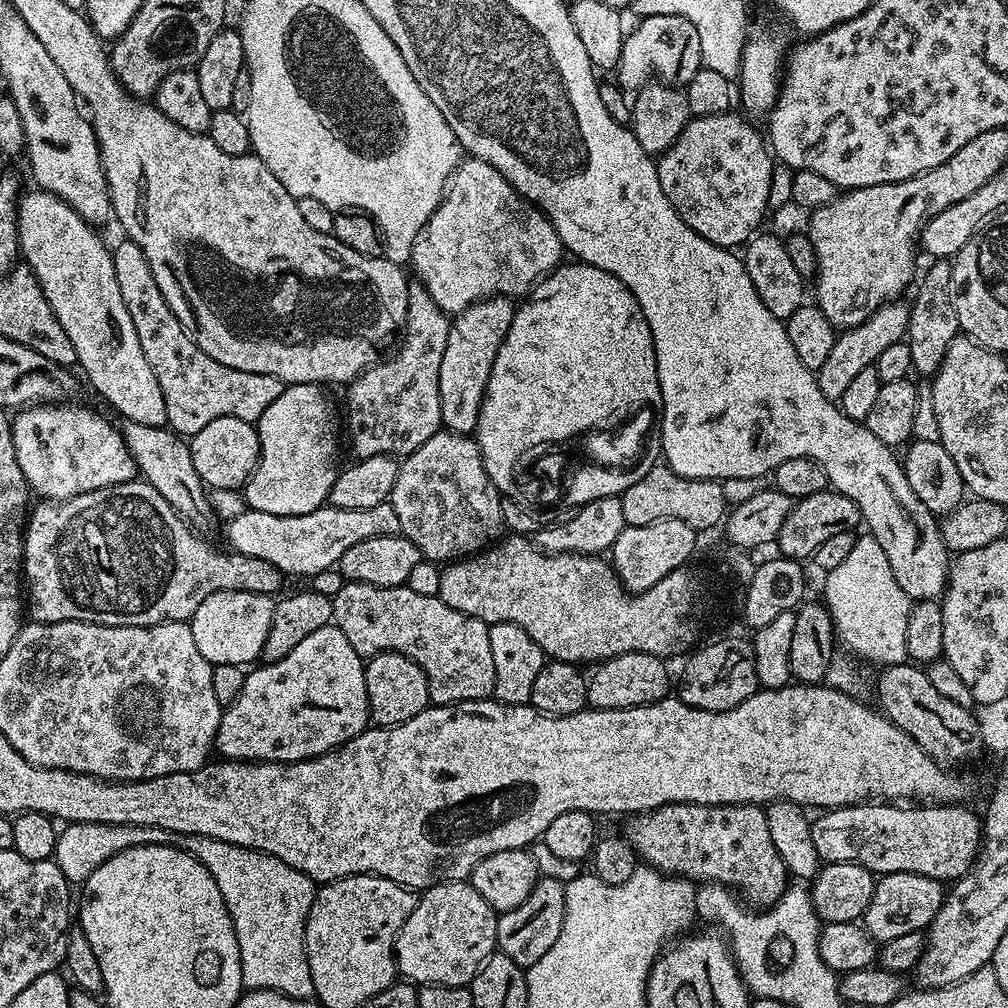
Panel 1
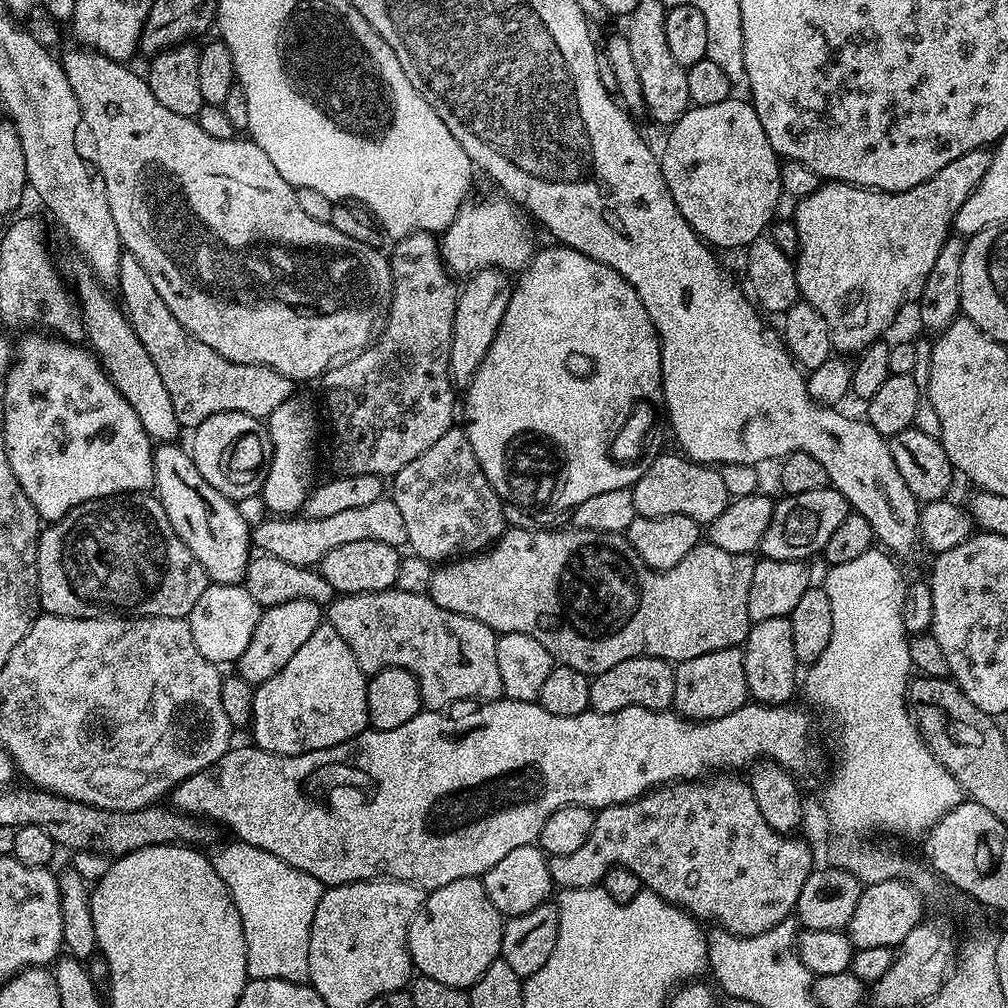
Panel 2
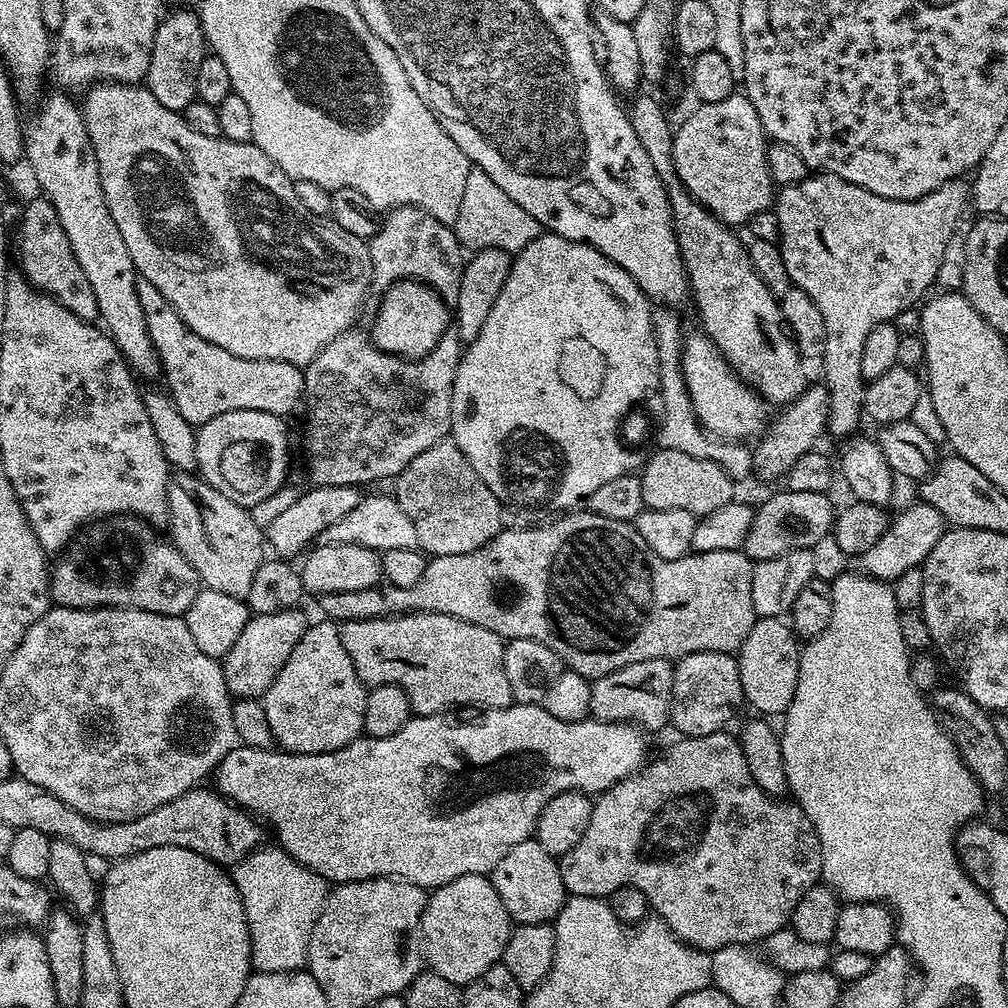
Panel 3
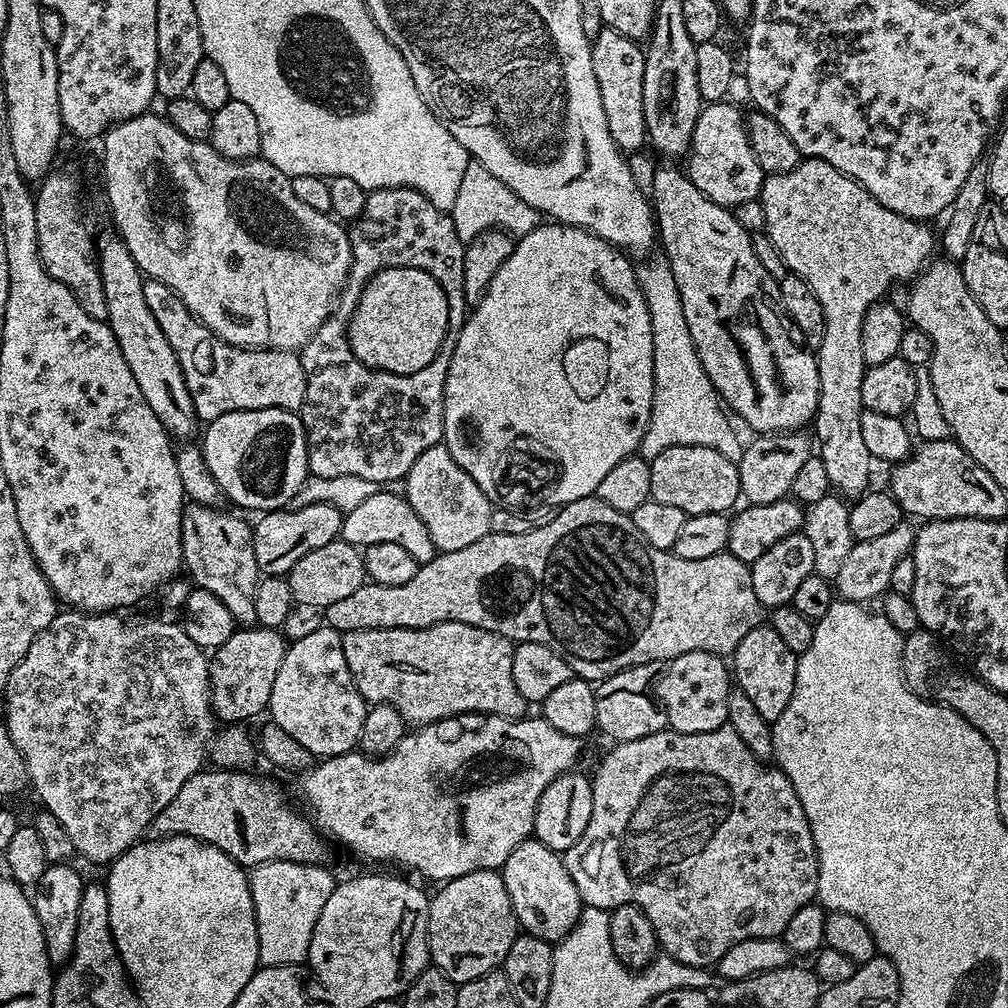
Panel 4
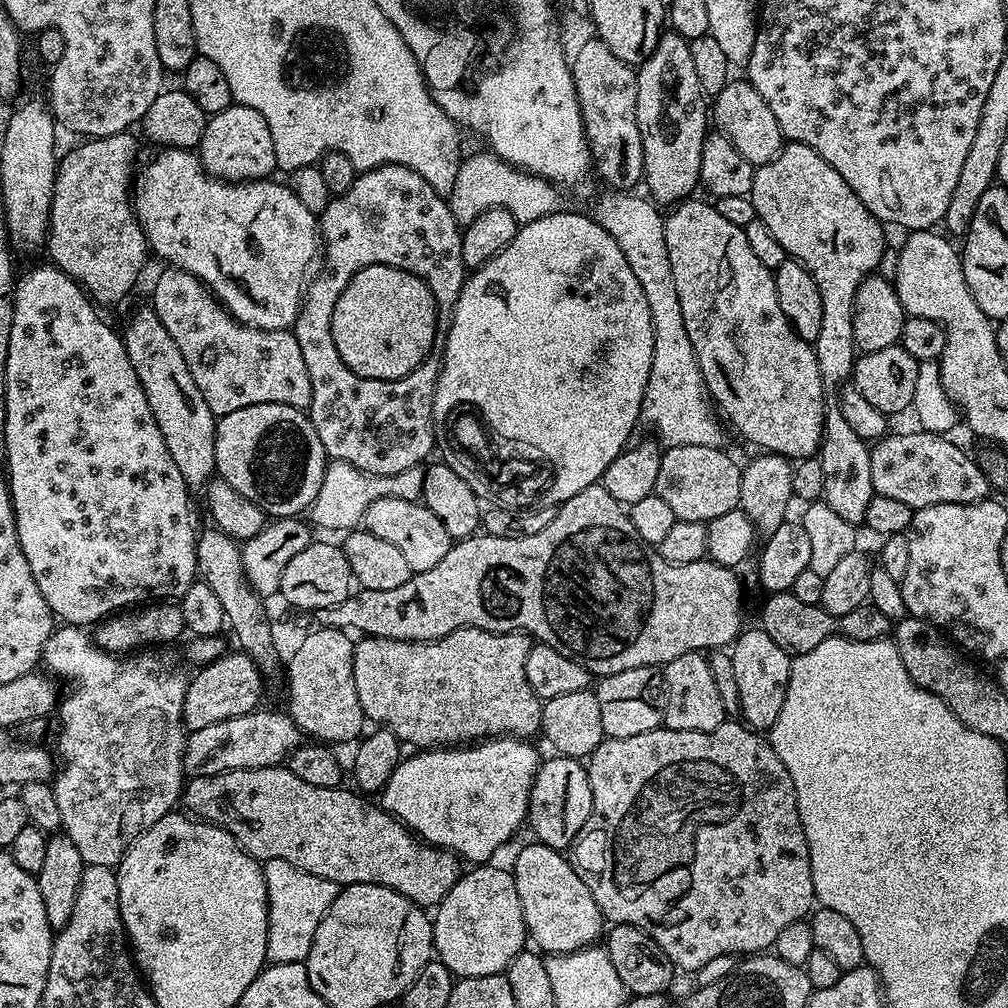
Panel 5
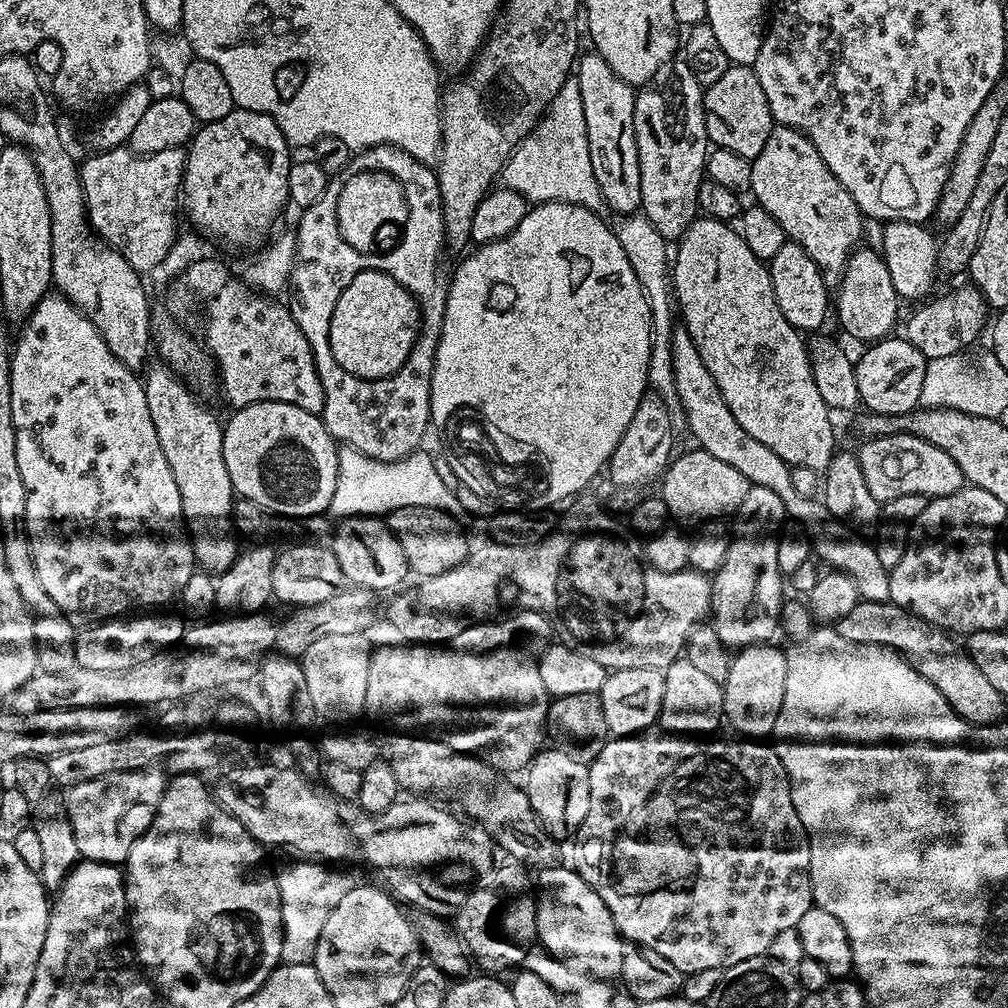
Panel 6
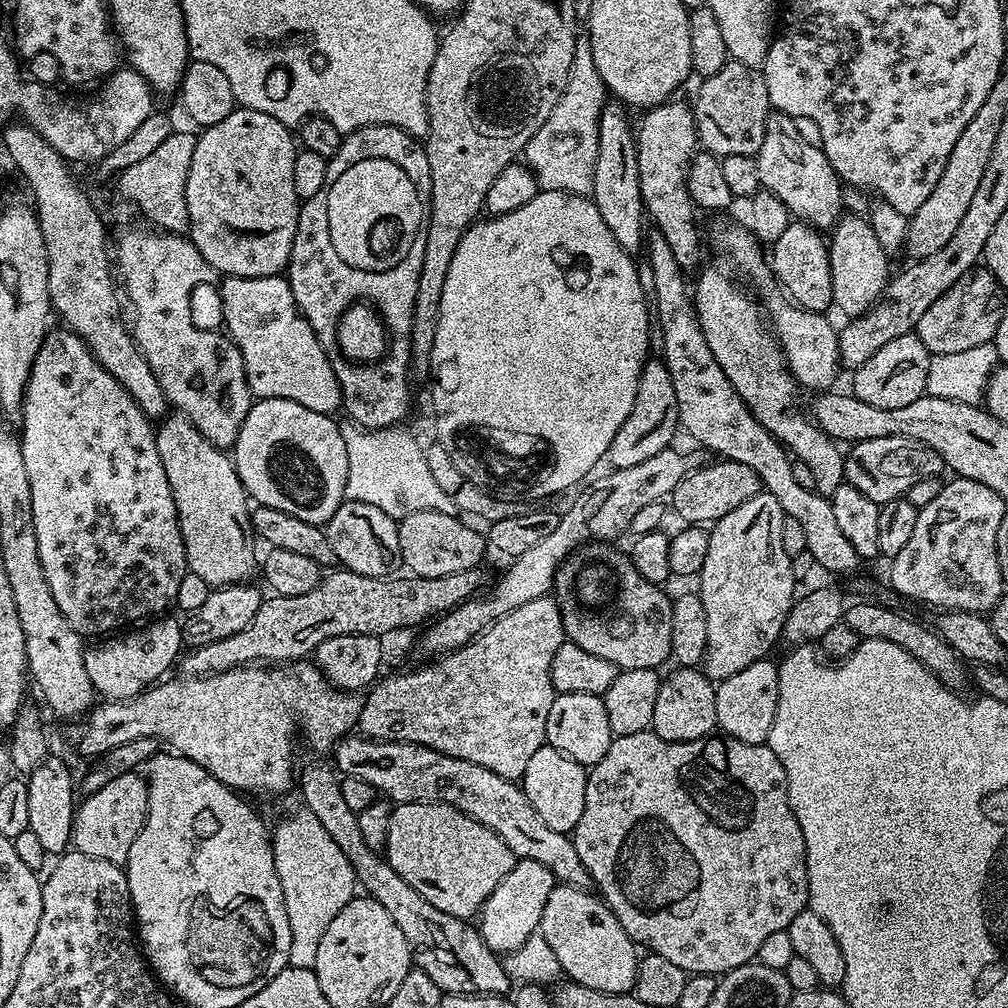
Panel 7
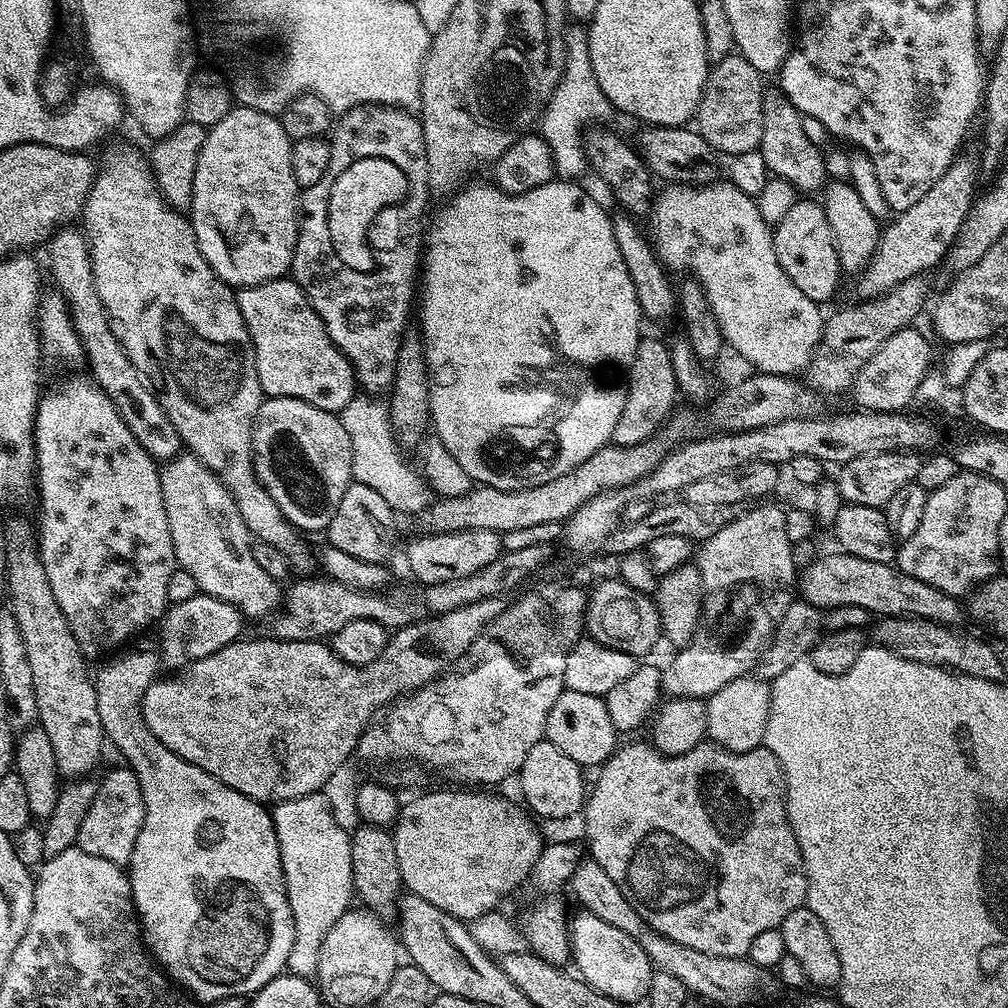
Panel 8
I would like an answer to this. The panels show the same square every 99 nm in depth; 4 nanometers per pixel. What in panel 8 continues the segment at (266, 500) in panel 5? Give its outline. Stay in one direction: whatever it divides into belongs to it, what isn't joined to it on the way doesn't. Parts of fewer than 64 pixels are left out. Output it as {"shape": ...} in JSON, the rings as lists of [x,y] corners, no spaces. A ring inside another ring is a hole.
{"shape":[[[274,396],[265,399],[256,416],[256,428],[252,431],[252,461],[256,467],[256,476],[260,485],[274,498],[278,510],[301,533],[323,533],[328,523],[338,510],[338,502],[342,502],[342,494],[346,494],[352,479],[352,447],[350,434],[346,434],[346,426],[342,426],[339,415],[318,412],[301,400],[291,400],[285,396]]]}

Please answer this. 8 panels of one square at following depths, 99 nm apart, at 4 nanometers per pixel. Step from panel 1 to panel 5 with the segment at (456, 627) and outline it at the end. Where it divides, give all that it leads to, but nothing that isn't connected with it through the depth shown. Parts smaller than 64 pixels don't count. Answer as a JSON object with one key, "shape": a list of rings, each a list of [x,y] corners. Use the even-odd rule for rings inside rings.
{"shape":[[[459,628],[437,640],[391,640],[377,636],[364,636],[354,644],[354,686],[358,690],[358,702],[362,706],[365,717],[373,720],[373,725],[389,728],[401,741],[424,740],[428,736],[428,728],[441,736],[441,741],[456,742],[459,736],[468,738],[495,738],[498,736],[514,736],[532,738],[540,732],[540,710],[542,701],[534,694],[530,682],[526,680],[526,658],[530,654],[533,641],[524,632],[487,632],[484,628]]]}

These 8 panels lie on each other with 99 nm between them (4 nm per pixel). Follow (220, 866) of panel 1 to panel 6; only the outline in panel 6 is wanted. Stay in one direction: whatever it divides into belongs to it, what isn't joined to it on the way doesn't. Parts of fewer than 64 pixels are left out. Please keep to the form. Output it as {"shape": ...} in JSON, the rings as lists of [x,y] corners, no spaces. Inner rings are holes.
{"shape":[[[297,859],[296,864],[288,864],[281,872],[275,873],[280,905],[282,906],[282,954],[285,964],[310,964],[318,950],[318,937],[322,934],[322,926],[326,926],[326,918],[330,918],[334,906],[350,894],[354,887],[346,873],[339,867],[329,866],[324,862]]]}

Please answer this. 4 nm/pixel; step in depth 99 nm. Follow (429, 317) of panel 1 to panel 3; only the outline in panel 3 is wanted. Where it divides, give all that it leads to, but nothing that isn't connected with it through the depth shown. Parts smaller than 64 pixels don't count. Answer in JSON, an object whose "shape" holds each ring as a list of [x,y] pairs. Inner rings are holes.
{"shape":[[[409,204],[391,209],[385,216],[388,217],[379,221],[376,233],[367,241],[372,263],[371,291],[383,294],[400,280],[417,280],[431,287],[447,305],[455,306],[466,263],[455,231],[438,222],[434,214]],[[449,326],[444,336],[434,346],[432,352],[420,359],[404,359],[401,356],[388,355],[382,349],[378,349],[367,335],[364,336],[357,330],[349,330],[338,334],[326,347],[313,358],[303,369],[304,373],[304,394],[302,397],[303,407],[308,407],[308,425],[304,428],[304,456],[308,459],[308,476],[315,486],[365,486],[371,480],[391,481],[397,477],[404,467],[410,465],[424,450],[429,450],[440,440],[449,435],[452,427],[452,415],[450,414],[450,402],[454,390],[454,374],[458,370],[458,362],[462,355],[462,341],[458,330]]]}

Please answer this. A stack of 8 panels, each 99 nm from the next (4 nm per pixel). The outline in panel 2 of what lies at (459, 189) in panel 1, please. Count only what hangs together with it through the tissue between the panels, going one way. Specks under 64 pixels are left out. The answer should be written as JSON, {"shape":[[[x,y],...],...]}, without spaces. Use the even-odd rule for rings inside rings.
{"shape":[[[496,196],[489,200],[473,199],[465,203],[454,222],[450,222],[450,226],[439,237],[440,256],[444,259],[444,265],[457,277],[467,278],[483,268],[500,268],[503,272],[516,274],[527,268],[538,251],[529,217],[511,200]]]}

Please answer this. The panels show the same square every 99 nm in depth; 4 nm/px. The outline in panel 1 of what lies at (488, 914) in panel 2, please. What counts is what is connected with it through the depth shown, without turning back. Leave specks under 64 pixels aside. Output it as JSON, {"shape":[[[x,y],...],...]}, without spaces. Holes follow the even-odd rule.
{"shape":[[[447,880],[423,889],[396,939],[397,973],[417,986],[471,985],[485,960],[497,951],[497,917],[468,880]]]}

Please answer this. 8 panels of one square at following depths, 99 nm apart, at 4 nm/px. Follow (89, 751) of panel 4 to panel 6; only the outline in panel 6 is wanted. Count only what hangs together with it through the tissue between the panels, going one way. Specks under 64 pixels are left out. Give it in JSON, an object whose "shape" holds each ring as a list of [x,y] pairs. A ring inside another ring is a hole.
{"shape":[[[159,768],[114,772],[67,789],[66,811],[70,826],[74,826],[74,842],[78,842],[81,857],[103,864],[123,865],[130,854],[130,846],[150,826],[166,783]]]}

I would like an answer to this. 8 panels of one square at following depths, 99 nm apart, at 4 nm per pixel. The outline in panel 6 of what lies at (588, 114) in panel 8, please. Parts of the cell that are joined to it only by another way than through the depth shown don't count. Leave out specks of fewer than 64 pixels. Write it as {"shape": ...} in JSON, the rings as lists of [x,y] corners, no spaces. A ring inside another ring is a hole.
{"shape":[[[569,78],[562,86],[562,90],[558,90],[558,94],[554,94],[554,98],[545,108],[543,116],[536,122],[535,128],[520,141],[519,146],[512,151],[508,161],[504,163],[504,168],[501,169],[499,179],[502,181],[503,187],[514,190],[518,194],[522,194],[528,200],[529,205],[535,206],[538,204],[573,204],[574,206],[582,206],[593,210],[600,210],[605,207],[604,199],[602,198],[602,190],[598,190],[598,178],[594,178],[594,166],[590,166],[590,142],[586,138],[586,110],[582,106],[582,90],[578,88],[578,82],[575,78]]]}

